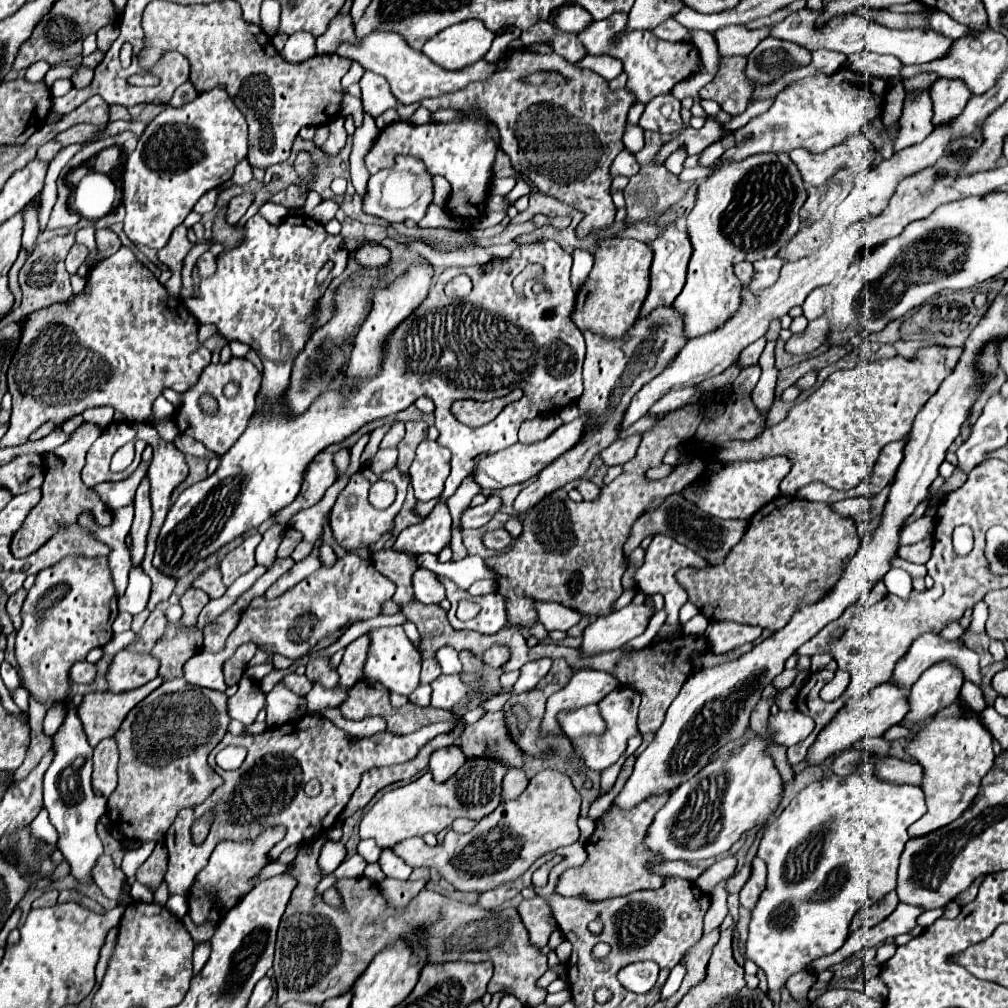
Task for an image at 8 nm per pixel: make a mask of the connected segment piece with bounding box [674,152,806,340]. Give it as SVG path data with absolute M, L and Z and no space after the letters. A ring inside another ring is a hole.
M756 154L742 162L728 162L722 164L716 172L712 172L706 182L698 186L698 198L696 206L688 214L688 238L692 242L692 258L688 264L688 278L684 284L684 290L674 302L674 310L682 318L684 338L692 340L698 336L704 336L712 330L718 330L736 314L740 306L740 282L734 274L734 264L742 260L762 260L772 258L780 248L786 246L786 242L798 232L800 228L800 208L806 200L806 188L800 178L800 172L796 170L794 162L788 158L788 154Z

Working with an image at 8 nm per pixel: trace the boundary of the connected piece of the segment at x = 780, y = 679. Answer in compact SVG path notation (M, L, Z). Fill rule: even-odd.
M792 668L792 670L784 670L780 676L776 676L774 678L774 686L776 688L788 688L788 686L792 686L792 682L794 682L794 678L800 674L800 670L798 668Z

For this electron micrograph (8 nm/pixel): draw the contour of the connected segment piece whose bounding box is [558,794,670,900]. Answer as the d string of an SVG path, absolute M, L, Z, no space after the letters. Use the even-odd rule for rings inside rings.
M660 794L652 796L646 802L640 802L632 810L620 810L616 806L610 806L596 822L596 832L594 836L586 842L586 852L588 852L588 862L582 868L568 870L560 876L558 880L558 890L564 890L566 896L574 894L584 894L588 900L604 900L614 896L626 896L636 890L644 888L660 888L662 886L662 876L652 874L646 870L646 862L658 864L660 858L656 858L644 844L644 834L648 824L652 822L654 814L664 806L670 794Z

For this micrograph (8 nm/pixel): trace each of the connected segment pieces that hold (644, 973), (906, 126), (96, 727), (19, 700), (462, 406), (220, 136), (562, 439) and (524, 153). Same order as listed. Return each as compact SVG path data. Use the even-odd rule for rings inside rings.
M634 962L632 966L624 966L624 970L620 970L616 978L630 992L642 994L642 992L648 992L656 984L658 966L656 962Z
M928 90L924 94L916 94L916 98L908 98L904 102L904 114L900 120L900 136L894 142L894 150L902 150L906 146L922 142L934 130L932 124L932 100Z
M154 678L146 686L140 686L138 690L130 690L122 694L114 694L114 692L86 694L82 704L78 706L78 716L84 724L88 742L96 746L96 742L100 742L102 738L116 734L126 714L160 684L162 678Z
M20 687L15 690L10 690L10 694L18 705L18 707L23 710L23 711L28 711L29 710L29 693L24 689L23 687Z
M515 388L512 390L512 394L506 394L504 398L494 398L488 402L456 400L456 402L452 402L452 414L466 426L482 426L482 424L490 422L502 408L519 400L522 396L523 391Z
M212 88L210 92L198 94L196 100L188 102L182 108L166 106L138 138L138 146L128 154L126 166L122 172L124 184L124 232L126 236L140 246L164 248L172 236L172 230L184 222L196 200L212 188L222 186L232 178L234 166L244 160L248 154L248 126L242 112L228 98L226 90Z
M580 414L570 424L562 424L546 440L540 440L536 444L520 444L518 442L506 450L500 450L496 454L482 458L474 470L474 478L482 486L482 490L500 490L504 486L526 482L528 478L540 474L544 470L544 466L550 466L556 458L560 458L560 454L566 454L568 450L572 450L572 446L576 446L576 442L580 442L580 434L584 434L584 414Z
M516 50L506 54L504 60L506 66L500 66L504 70L492 80L474 82L472 86L444 98L424 98L420 100L420 106L430 112L442 108L480 112L500 128L500 148L510 156L516 170L520 170L542 194L584 212L580 230L576 230L578 238L610 228L614 224L616 206L610 196L608 168L622 148L626 114L636 98L624 88L612 92L602 76L592 70L574 68L558 54L538 56L526 50ZM540 68L558 68L570 82L564 86L530 86L520 82L524 72Z

